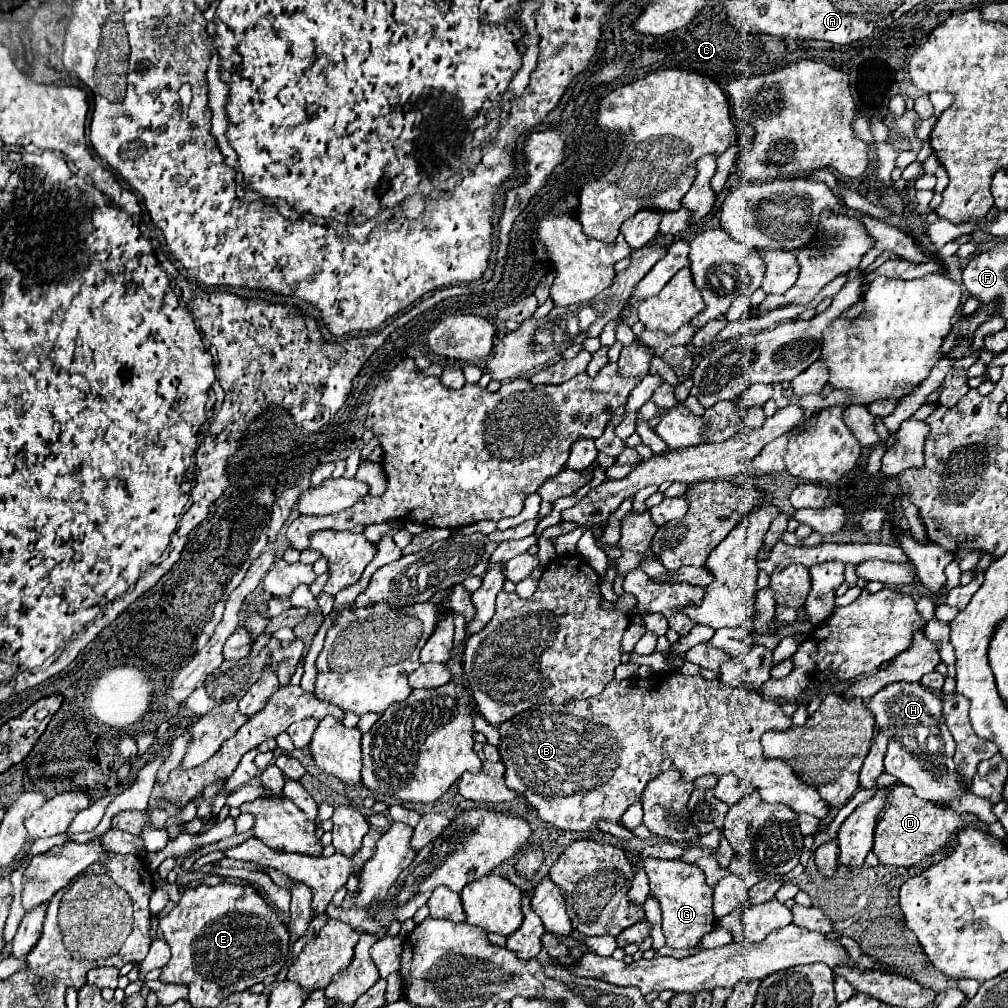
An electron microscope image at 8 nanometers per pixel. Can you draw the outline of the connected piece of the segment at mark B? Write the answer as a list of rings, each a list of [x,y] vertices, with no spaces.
[[[673,670],[673,674],[659,672],[651,678],[613,678],[603,692],[593,698],[567,700],[565,704],[543,704],[521,712],[517,720],[515,716],[505,720],[497,726],[497,730],[501,734],[499,754],[505,764],[505,786],[515,790],[519,796],[525,796],[527,804],[539,812],[539,818],[559,830],[599,832],[599,820],[619,824],[623,812],[631,804],[639,802],[647,782],[665,770],[677,770],[681,772],[681,778],[689,782],[703,774],[719,778],[733,772],[739,778],[751,780],[765,802],[781,802],[795,812],[825,818],[829,806],[819,798],[817,790],[799,780],[783,760],[763,756],[763,732],[785,732],[789,726],[791,718],[781,712],[775,700],[767,700],[757,692],[747,692],[741,698],[735,696],[733,688],[721,686],[719,680],[703,680],[699,674],[687,676]]]

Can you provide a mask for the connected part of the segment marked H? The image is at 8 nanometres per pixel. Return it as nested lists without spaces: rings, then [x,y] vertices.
[[[887,684],[875,696],[869,698],[867,710],[873,714],[879,732],[889,738],[885,754],[885,772],[895,776],[899,782],[911,786],[923,800],[945,804],[957,812],[971,812],[981,822],[995,822],[993,804],[959,786],[959,776],[953,764],[955,740],[949,734],[943,714],[941,700],[921,684]]]

